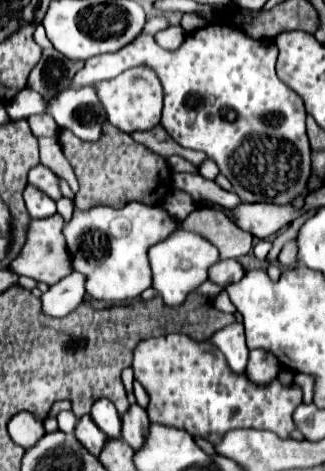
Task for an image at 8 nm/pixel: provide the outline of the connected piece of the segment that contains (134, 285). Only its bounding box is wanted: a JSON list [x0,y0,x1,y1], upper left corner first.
[63,202,179,302]

